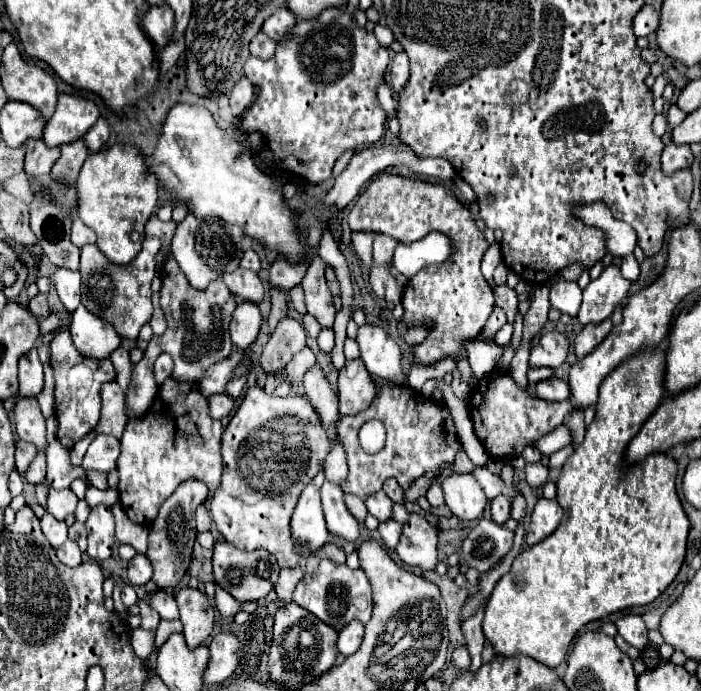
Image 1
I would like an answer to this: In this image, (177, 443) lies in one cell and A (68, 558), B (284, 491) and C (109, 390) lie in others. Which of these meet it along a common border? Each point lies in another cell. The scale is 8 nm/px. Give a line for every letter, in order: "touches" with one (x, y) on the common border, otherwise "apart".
A: apart
B: touches (221, 464)
C: touches (124, 429)

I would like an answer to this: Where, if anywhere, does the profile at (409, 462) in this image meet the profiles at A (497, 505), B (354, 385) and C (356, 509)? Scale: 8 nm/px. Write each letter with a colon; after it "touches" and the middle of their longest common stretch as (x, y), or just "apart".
A: apart
B: touches (359, 411)
C: touches (354, 494)

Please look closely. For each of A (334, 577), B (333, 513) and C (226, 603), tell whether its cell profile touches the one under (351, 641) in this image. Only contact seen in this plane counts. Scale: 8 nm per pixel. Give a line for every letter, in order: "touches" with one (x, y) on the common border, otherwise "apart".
A: touches (351, 621)
B: apart
C: apart

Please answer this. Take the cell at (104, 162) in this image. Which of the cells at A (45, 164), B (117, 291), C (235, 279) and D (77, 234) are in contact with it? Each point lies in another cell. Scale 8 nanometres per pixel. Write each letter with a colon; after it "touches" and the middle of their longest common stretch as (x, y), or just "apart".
A: apart
B: touches (117, 263)
C: apart
D: touches (88, 227)

